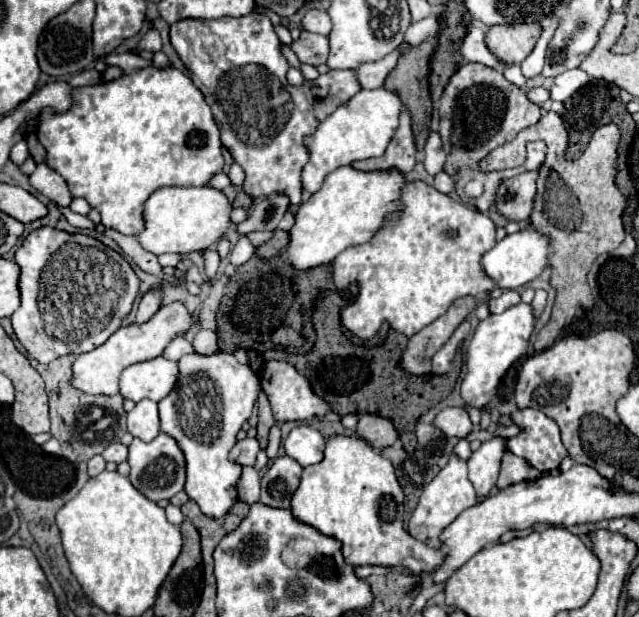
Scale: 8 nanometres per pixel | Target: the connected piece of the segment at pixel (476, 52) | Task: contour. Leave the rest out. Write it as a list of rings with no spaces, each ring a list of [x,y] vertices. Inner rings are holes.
[[[472,22],[468,26],[468,34],[466,34],[464,42],[462,42],[462,62],[480,62],[480,64],[486,64],[486,66],[496,68],[496,70],[506,68],[508,64],[500,62],[492,54],[492,50],[486,46],[486,42],[484,42],[486,32],[488,32],[488,26],[482,24],[482,22]]]

